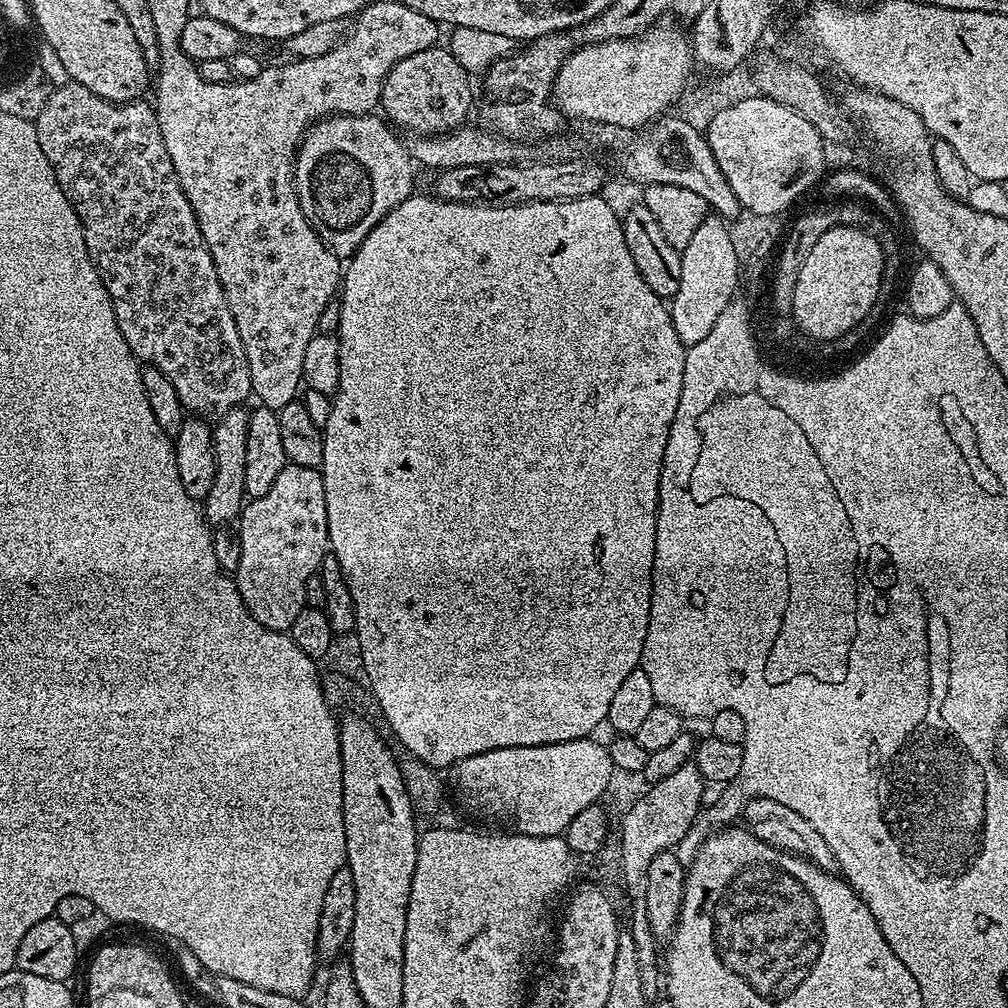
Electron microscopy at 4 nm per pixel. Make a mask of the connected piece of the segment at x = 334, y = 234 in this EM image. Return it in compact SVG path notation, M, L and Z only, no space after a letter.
M361 114L358 116L333 116L325 117L323 120L315 121L305 132L301 140L300 147L297 149L296 161L293 164L293 184L299 198L299 205L302 206L302 212L310 222L312 228L322 238L323 242L336 256L341 258L350 258L356 252L358 246L365 240L366 234L370 232L382 220L382 218L400 204L408 196L413 195L414 189L414 170L416 171L412 156L409 154L407 145L400 142L397 136L392 132L391 125L379 115Z

